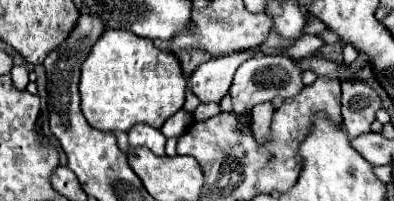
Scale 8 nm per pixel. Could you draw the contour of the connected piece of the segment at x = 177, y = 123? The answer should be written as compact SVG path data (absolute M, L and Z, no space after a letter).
M179 110L161 126L161 132L165 138L179 138L191 126L191 122L193 122L193 114Z

